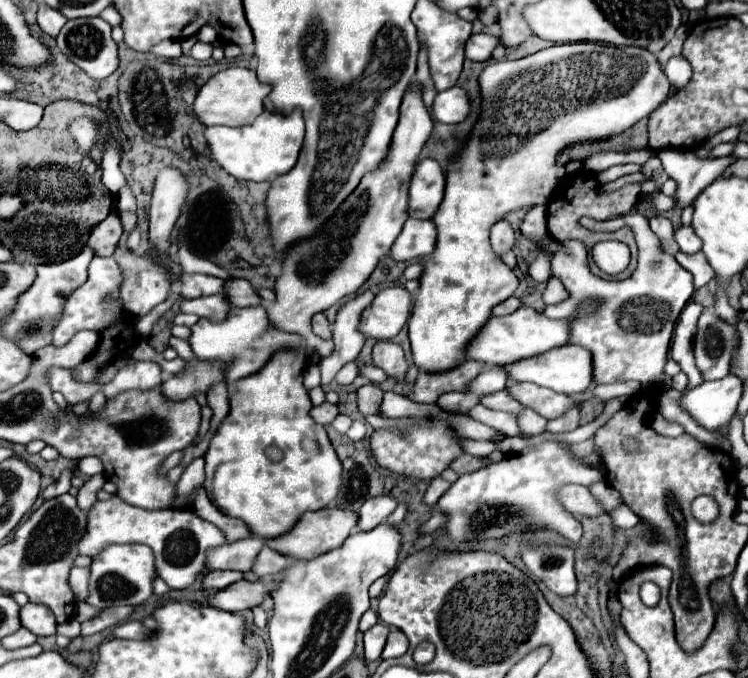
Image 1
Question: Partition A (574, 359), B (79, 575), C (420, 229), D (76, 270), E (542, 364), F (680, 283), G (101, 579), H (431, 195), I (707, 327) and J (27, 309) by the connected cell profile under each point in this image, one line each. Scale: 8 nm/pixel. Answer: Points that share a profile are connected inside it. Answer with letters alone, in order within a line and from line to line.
A E
B
C
D J
F
G
H
I

